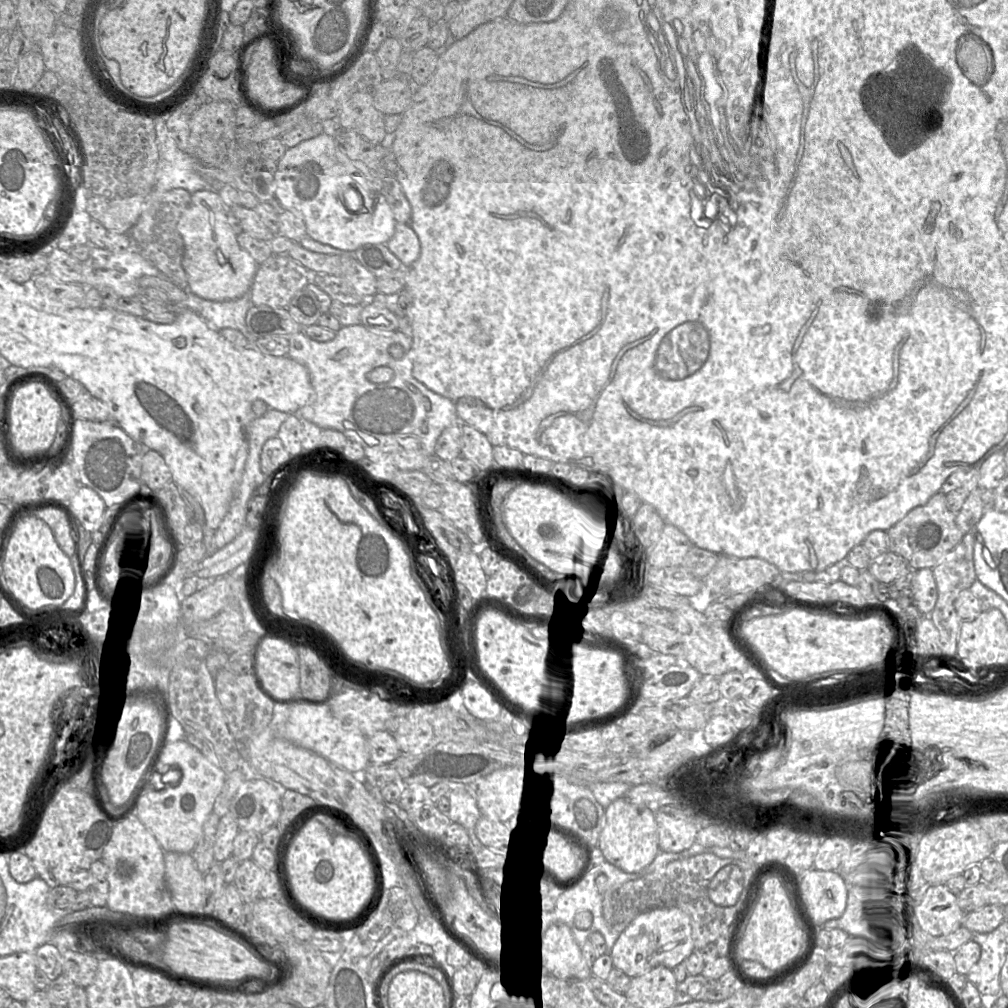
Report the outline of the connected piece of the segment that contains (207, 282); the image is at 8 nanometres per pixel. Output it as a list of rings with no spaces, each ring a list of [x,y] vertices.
[[[204,189],[192,193],[190,204],[178,221],[178,231],[183,241],[183,268],[190,291],[212,301],[234,300],[248,293],[259,264],[239,245],[237,234],[229,223],[227,207],[217,191]]]

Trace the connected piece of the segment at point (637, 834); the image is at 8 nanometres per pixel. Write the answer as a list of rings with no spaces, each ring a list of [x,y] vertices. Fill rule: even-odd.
[[[619,798],[605,808],[606,822],[598,848],[607,862],[628,873],[638,873],[647,868],[660,852],[658,829],[653,811]]]

